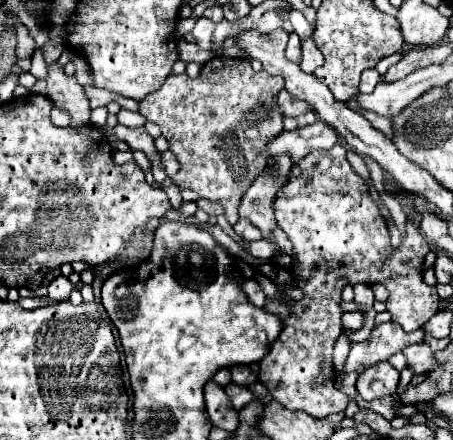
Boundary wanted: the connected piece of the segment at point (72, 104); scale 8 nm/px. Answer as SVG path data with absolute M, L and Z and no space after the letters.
M58 61L48 65L46 83L48 83L46 95L54 101L56 107L66 109L70 113L72 127L82 127L90 123L90 107L84 87L78 85L74 77L68 77Z

